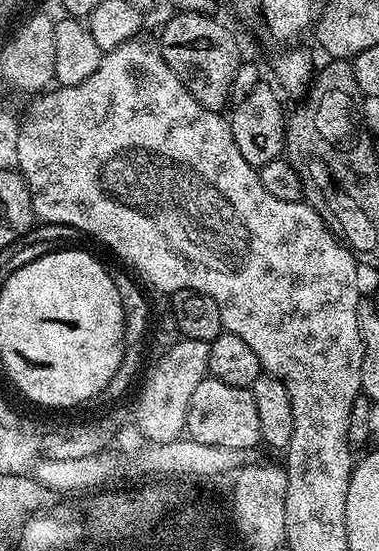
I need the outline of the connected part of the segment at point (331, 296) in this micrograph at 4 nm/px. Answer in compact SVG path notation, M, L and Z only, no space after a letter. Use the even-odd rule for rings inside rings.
M144 38L127 40L112 52L104 53L104 61L90 78L86 78L86 82L65 88L53 87L37 100L40 101L29 110L28 117L19 121L16 155L18 171L27 182L32 195L35 219L45 225L68 225L84 236L86 234L101 240L106 247L112 248L118 259L129 264L127 267L145 285L153 284L160 292L171 294L189 288L210 294L210 298L218 302L224 331L242 338L242 342L246 342L246 346L250 346L250 350L258 354L261 369L267 375L282 381L286 386L286 394L290 394L290 406L294 406L296 440L290 438L286 449L286 471L292 478L292 488L336 488L336 496L332 496L332 512L336 512L336 520L346 522L346 490L354 467L354 456L348 453L350 445L347 427L350 426L350 406L354 406L354 398L361 395L359 374L363 360L362 337L358 326L358 304L362 299L360 268L356 265L358 260L352 249L338 239L337 233L329 227L325 217L311 204L283 201L266 190L260 181L259 171L252 168L246 158L242 158L238 142L234 142L231 123L221 113L206 110L206 106L202 106L202 102L198 102L194 94L188 92L187 86L180 79L180 73L170 70L155 43L147 44Z

